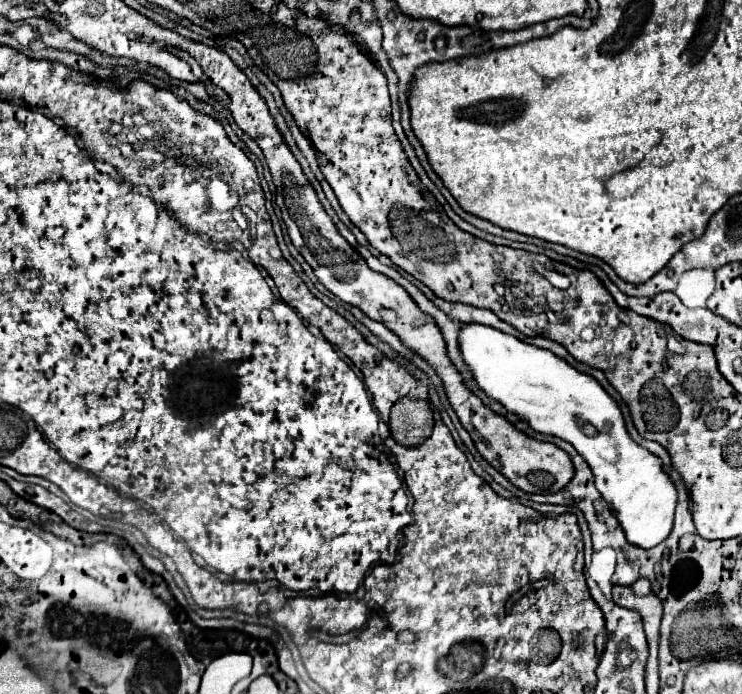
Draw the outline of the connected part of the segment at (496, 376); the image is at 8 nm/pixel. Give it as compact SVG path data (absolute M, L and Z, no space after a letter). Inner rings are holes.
M463 325L459 343L477 385L491 399L501 401L511 413L523 417L537 433L555 435L571 443L589 463L599 493L613 507L611 511L631 545L651 549L669 537L677 507L677 487L665 473L661 459L631 439L617 401L595 377L577 371L547 349L523 343L493 327ZM583 425L591 425L595 435L587 435Z

